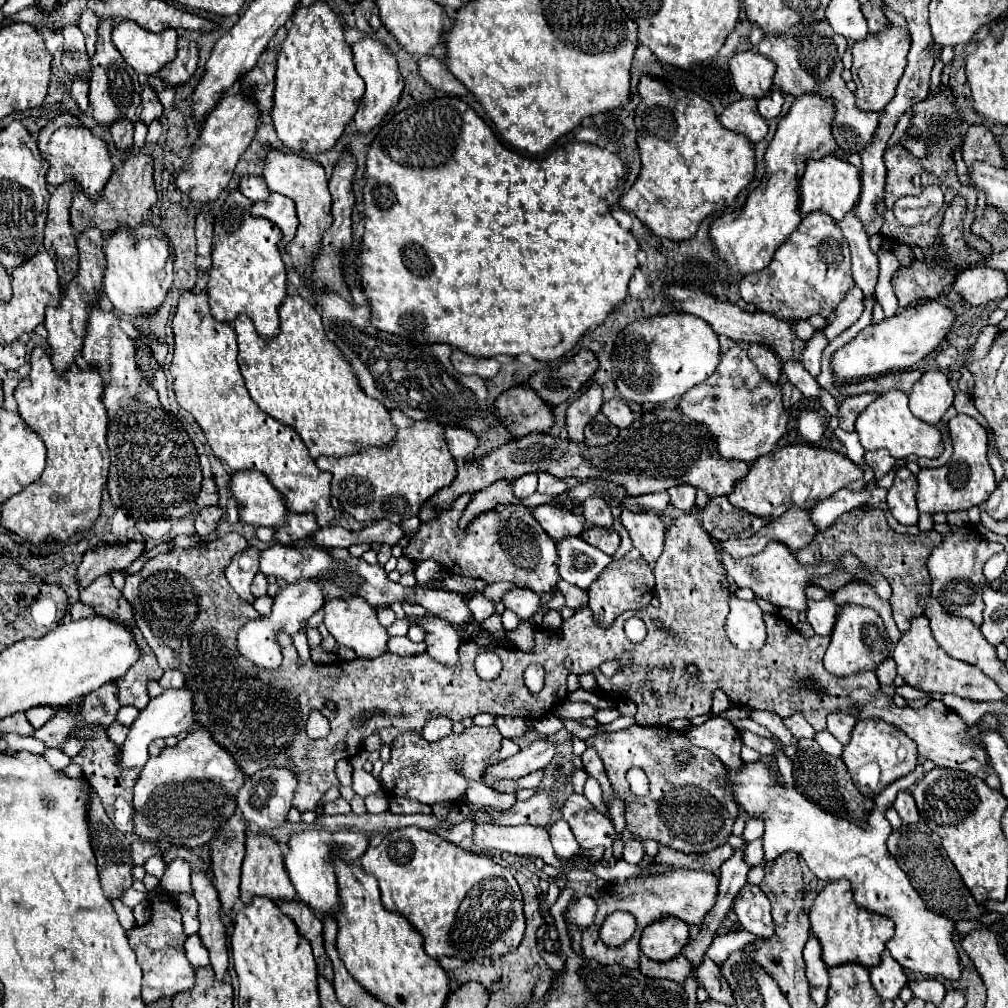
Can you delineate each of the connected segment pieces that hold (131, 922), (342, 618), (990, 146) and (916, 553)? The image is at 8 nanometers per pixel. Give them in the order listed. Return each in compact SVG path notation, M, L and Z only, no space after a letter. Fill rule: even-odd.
M111 900L111 904L113 904L113 908L115 908L117 916L119 916L119 922L121 922L121 926L123 926L125 930L131 930L131 928L135 926L135 918L133 918L133 912L131 912L131 908L123 906L119 900Z
M351 596L347 600L333 598L333 600L325 602L323 610L325 610L323 624L327 626L329 634L337 640L337 646L347 646L347 648L355 650L359 658L377 658L381 654L385 654L385 646L389 640L387 630L377 622L373 606L369 606L365 600L361 600L359 596Z
M971 126L963 138L963 160L967 166L981 160L995 166L1005 166L1003 154L997 148L995 136L985 126Z
M861 506L861 508L853 508L847 514L841 514L837 524L833 524L825 532L819 532L813 538L813 544L807 544L805 548L797 550L797 560L803 566L817 566L817 564L825 564L825 562L835 564L833 574L817 576L817 578L811 580L813 586L819 586L819 588L827 590L829 594L833 594L841 586L855 580L855 576L851 576L845 570L843 556L845 554L857 556L865 570L881 574L891 584L891 588L893 588L893 596L891 596L893 620L895 620L895 624L901 632L907 632L909 630L909 620L913 616L923 616L925 614L921 598L927 598L929 592L931 592L931 578L929 578L929 572L927 572L925 564L927 564L927 558L933 552L933 548L937 548L941 544L943 544L943 536L935 530L921 532L917 536L897 534L887 524L887 516L885 516L885 512L881 512L881 508Z

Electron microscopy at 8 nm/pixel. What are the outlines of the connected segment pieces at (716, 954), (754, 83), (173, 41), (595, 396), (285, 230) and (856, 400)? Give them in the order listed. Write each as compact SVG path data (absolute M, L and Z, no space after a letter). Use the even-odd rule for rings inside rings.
M739 930L739 932L729 932L725 936L715 936L709 950L707 950L707 956L717 962L717 964L723 964L723 960L729 958L731 952L735 950L743 950L747 944L753 944L757 942L759 938L747 930Z
M739 52L731 58L729 70L735 88L745 98L763 98L771 92L775 64L759 52Z
M121 20L111 32L111 40L125 62L137 74L145 76L159 72L177 52L177 32L173 28L153 34L139 24L133 24L133 20Z
M597 382L589 386L587 392L583 392L569 408L567 408L567 432L571 440L581 442L583 440L583 428L585 424L601 410L603 404L603 392Z
M271 194L269 200L263 202L255 202L251 206L251 214L253 216L263 216L267 220L271 220L275 226L279 226L281 230L281 242L279 242L279 250L283 252L287 242L293 240L295 230L297 230L297 214L295 214L295 204L291 198L285 198L283 194Z
M867 392L867 394L859 394L859 396L847 396L843 400L843 404L839 406L839 414L837 414L839 416L839 428L843 428L845 432L853 432L857 416L877 398L879 398L879 394L875 394L875 392Z

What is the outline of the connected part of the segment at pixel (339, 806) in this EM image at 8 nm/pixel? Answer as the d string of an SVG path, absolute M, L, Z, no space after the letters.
M339 796L335 802L323 804L323 812L325 814L347 814L347 812L351 812L351 806L343 796Z

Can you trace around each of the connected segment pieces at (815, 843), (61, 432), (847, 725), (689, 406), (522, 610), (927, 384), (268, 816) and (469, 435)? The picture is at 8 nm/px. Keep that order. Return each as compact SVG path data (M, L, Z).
M917 760L917 766L907 776L893 782L887 790L875 796L875 808L869 816L869 826L861 828L843 818L833 818L829 812L821 810L817 804L809 802L795 788L785 788L777 782L773 770L761 762L743 764L743 770L731 772L727 784L731 786L735 802L741 806L751 818L765 820L763 834L763 850L765 866L769 860L775 860L779 854L793 850L797 852L809 866L809 870L823 880L849 880L855 902L875 914L881 914L895 924L895 936L887 942L887 950L891 956L911 972L919 972L929 978L945 978L959 980L961 978L961 962L955 946L955 936L963 938L957 932L953 920L927 910L925 902L919 898L917 890L911 886L907 874L899 868L895 858L887 852L887 836L891 834L891 824L883 816L883 808L887 808L899 790L911 788L923 776L923 760Z
M35 346L31 352L29 378L15 388L17 410L47 446L47 466L41 478L17 496L3 502L1 524L33 544L49 536L63 542L79 530L93 526L99 516L101 494L109 472L107 448L107 412L101 400L103 380L97 366L67 370L59 374L45 348Z
M833 712L827 716L827 730L841 742L841 744L847 744L851 740L851 730L855 726L855 718L847 712Z
M733 344L719 354L719 366L709 380L683 394L677 406L687 418L703 424L717 444L717 454L725 460L753 460L769 454L785 434L787 414L781 406L781 388L769 384L747 358L747 352Z
M513 588L503 596L505 608L513 610L521 620L531 620L541 608L541 594L529 588Z
M939 370L925 372L909 394L911 412L927 424L937 424L951 404L953 388L949 386L947 374Z
M265 768L253 776L247 776L245 786L237 794L237 808L241 808L245 820L251 826L255 826L255 830L267 832L285 822L287 812L291 810L297 784L299 784L299 776L291 768Z
M445 426L445 440L455 460L469 458L477 446L477 436L467 428L457 428L457 426Z

